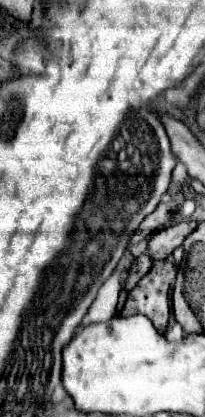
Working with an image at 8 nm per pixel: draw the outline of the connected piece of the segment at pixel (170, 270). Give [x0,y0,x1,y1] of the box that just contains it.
[122,259,178,335]

